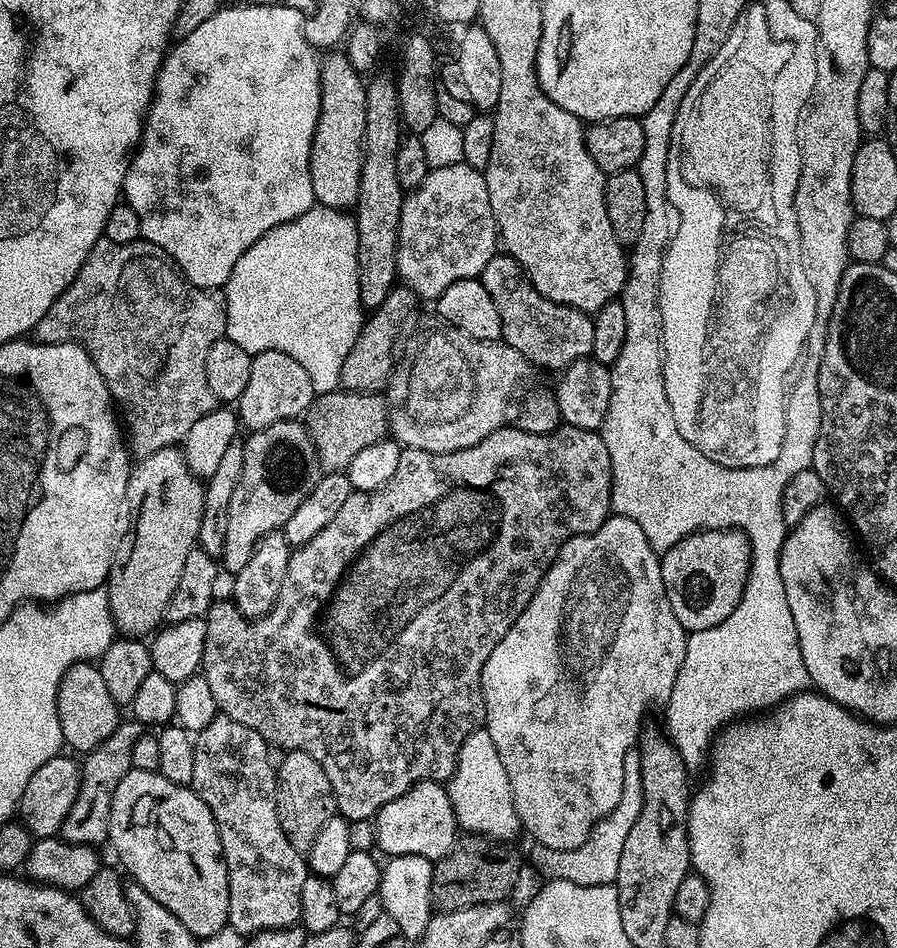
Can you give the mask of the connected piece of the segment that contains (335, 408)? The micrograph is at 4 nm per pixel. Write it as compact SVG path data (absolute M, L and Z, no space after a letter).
M321 392L304 412L302 423L314 442L316 457L325 473L344 472L361 450L389 435L388 406L385 397L375 392Z

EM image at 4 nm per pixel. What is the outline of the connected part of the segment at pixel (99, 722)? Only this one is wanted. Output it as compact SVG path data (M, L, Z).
M81 662L70 666L58 686L58 722L62 726L64 743L73 753L87 754L93 752L122 722L121 709L106 691L99 667L92 662Z

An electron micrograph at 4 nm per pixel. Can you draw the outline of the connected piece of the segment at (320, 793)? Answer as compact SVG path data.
M285 751L281 756L284 757L278 760L278 767L275 769L276 813L290 846L294 846L294 850L302 854L307 854L310 846L314 846L314 838L318 838L318 830L322 830L322 826L326 826L326 822L330 822L330 818L337 815L336 795L330 786L330 778L326 778L326 770L322 770L322 766L318 766L318 762L310 758L310 754Z

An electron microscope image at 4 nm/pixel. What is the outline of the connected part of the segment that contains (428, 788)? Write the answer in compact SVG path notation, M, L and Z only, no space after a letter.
M423 780L414 784L406 794L386 802L374 817L376 848L391 858L402 854L418 854L433 862L442 859L456 844L458 825L454 806L450 806L447 787L438 780Z

